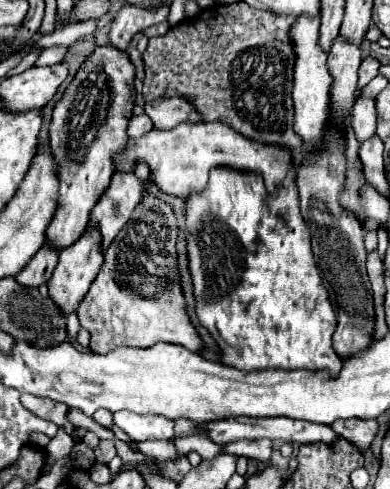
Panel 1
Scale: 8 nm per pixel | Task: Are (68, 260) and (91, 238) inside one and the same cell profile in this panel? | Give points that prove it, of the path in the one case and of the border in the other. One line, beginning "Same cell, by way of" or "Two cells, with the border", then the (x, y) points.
Same cell, by way of (78, 250)

